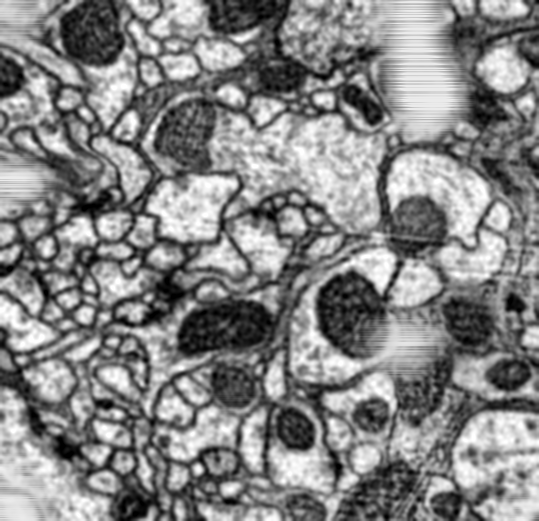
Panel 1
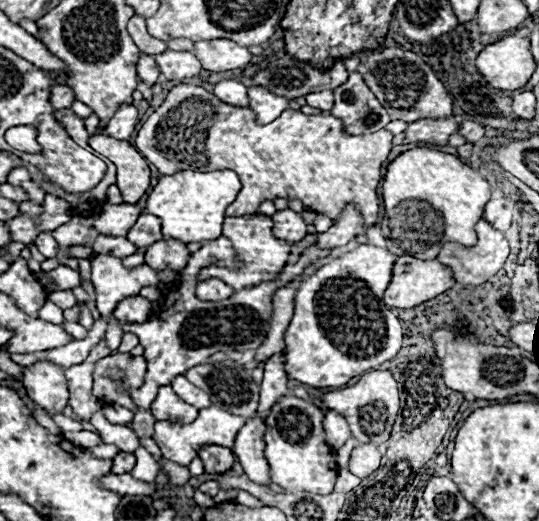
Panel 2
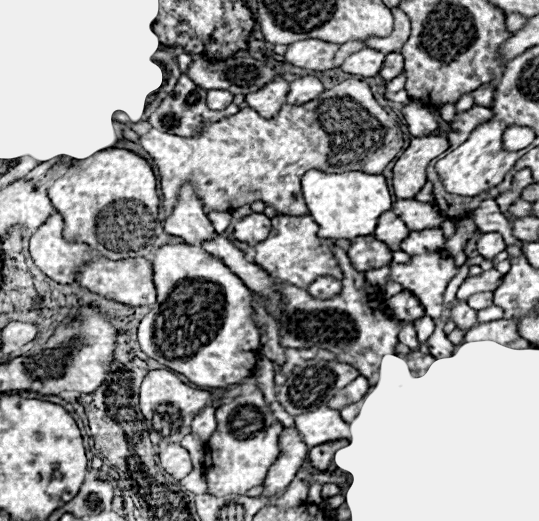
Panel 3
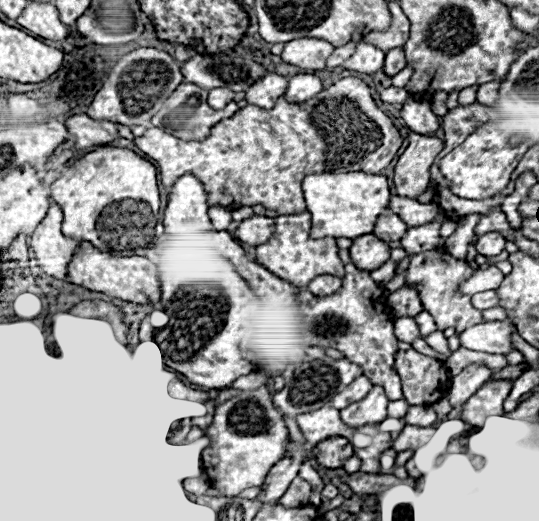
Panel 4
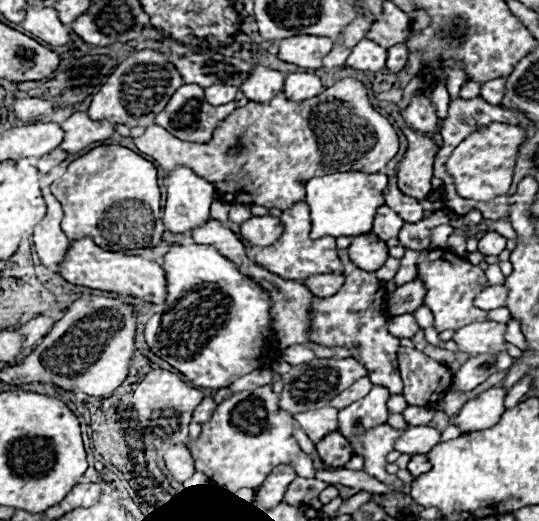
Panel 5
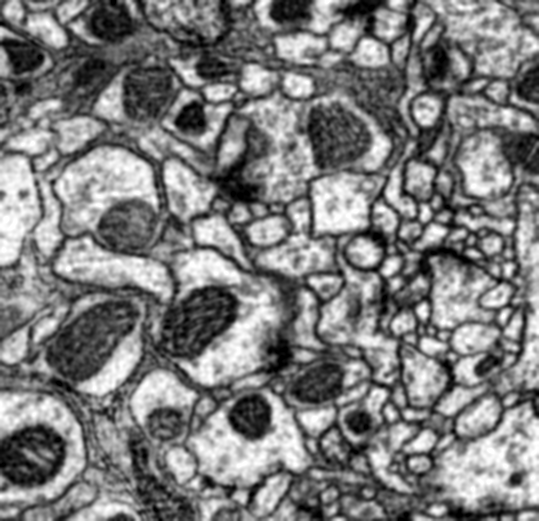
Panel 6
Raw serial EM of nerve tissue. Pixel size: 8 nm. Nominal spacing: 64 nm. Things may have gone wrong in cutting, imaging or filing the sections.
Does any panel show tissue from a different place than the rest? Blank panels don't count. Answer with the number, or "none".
none

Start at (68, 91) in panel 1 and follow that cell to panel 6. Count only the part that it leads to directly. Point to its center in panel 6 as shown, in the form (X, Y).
(499, 91)

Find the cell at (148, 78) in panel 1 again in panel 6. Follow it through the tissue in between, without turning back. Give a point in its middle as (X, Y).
(400, 49)

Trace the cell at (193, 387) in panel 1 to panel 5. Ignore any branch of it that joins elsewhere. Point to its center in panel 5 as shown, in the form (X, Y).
(355, 393)

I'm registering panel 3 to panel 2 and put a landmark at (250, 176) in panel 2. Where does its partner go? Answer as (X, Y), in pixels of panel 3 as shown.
(288, 176)

